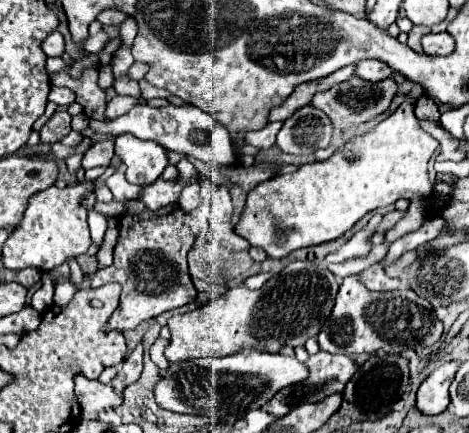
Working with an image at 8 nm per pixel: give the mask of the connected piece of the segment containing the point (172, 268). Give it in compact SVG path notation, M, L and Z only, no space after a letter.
M168 204L156 212L144 210L140 214L122 214L118 218L118 226L120 230L114 246L114 264L98 270L92 276L92 288L108 282L118 282L122 286L120 306L110 316L106 330L124 332L196 298L196 288L192 286L192 278L188 274L186 254L200 228L178 204Z

